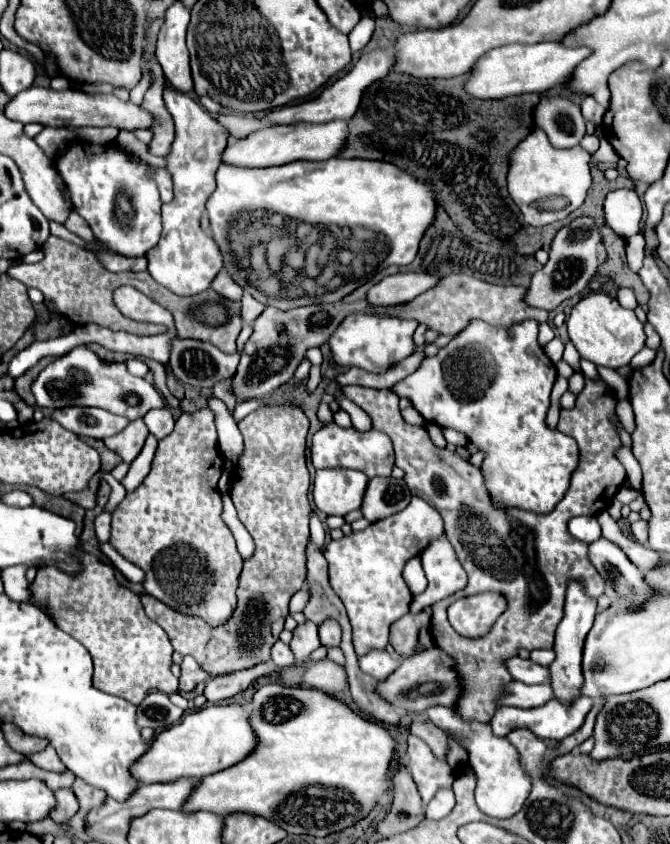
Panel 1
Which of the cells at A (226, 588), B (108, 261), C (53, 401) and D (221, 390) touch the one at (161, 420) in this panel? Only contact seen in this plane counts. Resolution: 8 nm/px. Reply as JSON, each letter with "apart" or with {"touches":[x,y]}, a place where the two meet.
{"A":{"touches":[169,433]},"B":"apart","C":{"touches":[153,408]},"D":"apart"}

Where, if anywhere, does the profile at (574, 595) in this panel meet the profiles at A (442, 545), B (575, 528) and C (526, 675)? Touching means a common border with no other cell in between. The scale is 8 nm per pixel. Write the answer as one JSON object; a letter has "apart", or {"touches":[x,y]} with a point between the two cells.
{"A":"apart","B":"apart","C":{"touches":[549,674]}}

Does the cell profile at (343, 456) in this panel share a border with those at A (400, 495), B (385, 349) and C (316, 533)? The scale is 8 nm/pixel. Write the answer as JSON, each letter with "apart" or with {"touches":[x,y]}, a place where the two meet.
{"A":{"touches":[380,476]},"B":"apart","C":"apart"}

